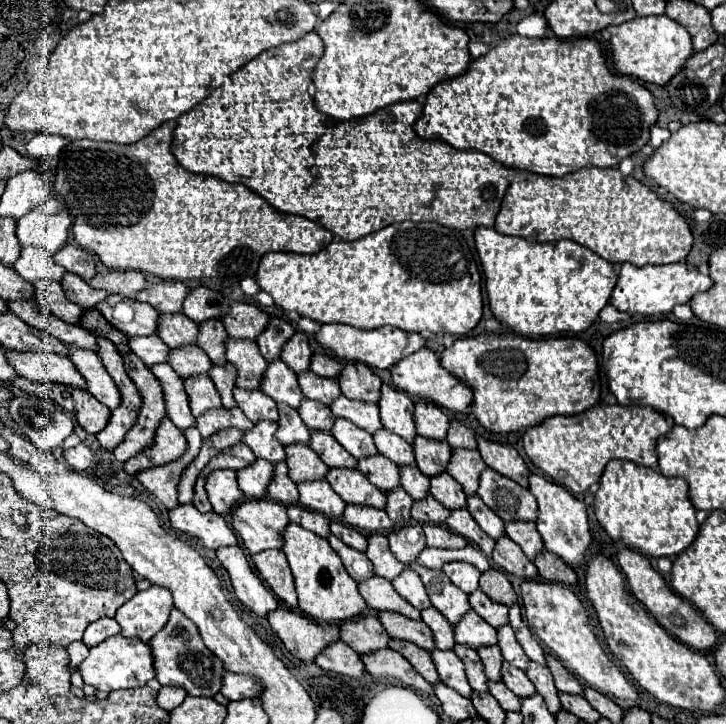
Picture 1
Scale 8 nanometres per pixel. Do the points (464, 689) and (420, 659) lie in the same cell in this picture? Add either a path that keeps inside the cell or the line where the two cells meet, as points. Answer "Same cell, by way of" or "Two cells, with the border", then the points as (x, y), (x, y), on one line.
Two cells, with the border (431, 653), (432, 661), (435, 663), (437, 672), (439, 672), (439, 676), (441, 677), (442, 683)

